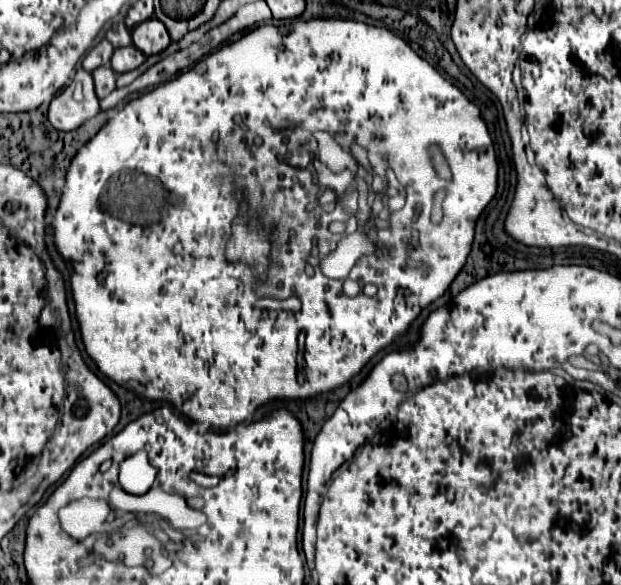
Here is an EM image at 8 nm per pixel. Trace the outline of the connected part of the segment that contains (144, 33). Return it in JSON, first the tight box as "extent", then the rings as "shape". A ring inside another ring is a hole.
{"extent":[131,17,171,57],"shape":[[[155,17],[149,19],[149,21],[143,21],[141,25],[137,25],[131,31],[131,35],[133,35],[133,45],[139,47],[147,57],[161,53],[171,43],[165,25]]]}

